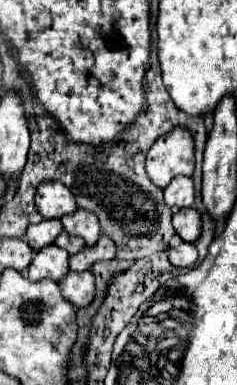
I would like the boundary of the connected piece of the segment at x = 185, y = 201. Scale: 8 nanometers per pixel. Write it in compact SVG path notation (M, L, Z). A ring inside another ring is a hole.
M174 178L174 182L170 182L164 188L164 202L172 210L190 208L194 204L194 182L192 182L192 178Z

